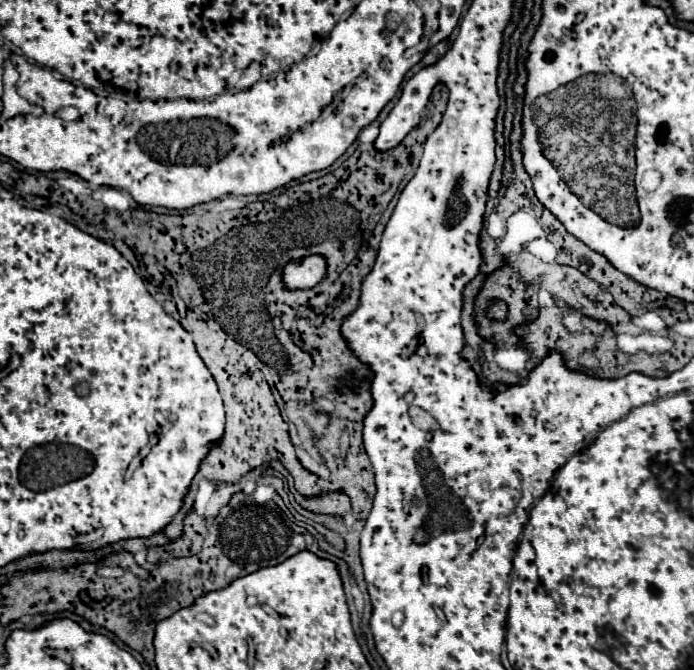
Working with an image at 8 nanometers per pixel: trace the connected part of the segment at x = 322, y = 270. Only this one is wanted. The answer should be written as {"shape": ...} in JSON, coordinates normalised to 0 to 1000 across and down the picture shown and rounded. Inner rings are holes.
{"shape":[[[445,381],[434,390],[416,390],[408,399],[408,422],[416,434],[425,431],[451,431],[457,428],[471,407],[471,390],[465,381]]]}

